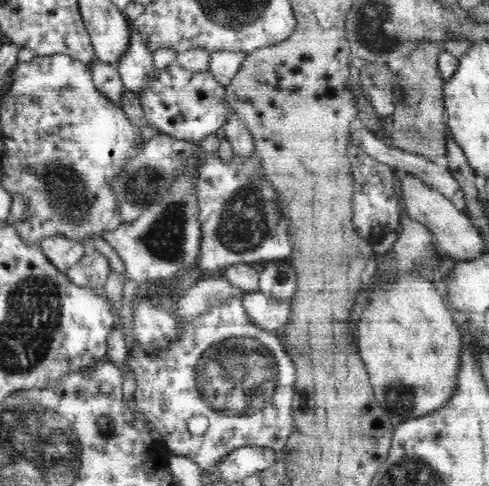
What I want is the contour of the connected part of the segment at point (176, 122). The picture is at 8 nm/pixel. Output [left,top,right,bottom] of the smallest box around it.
[138,61,231,142]

